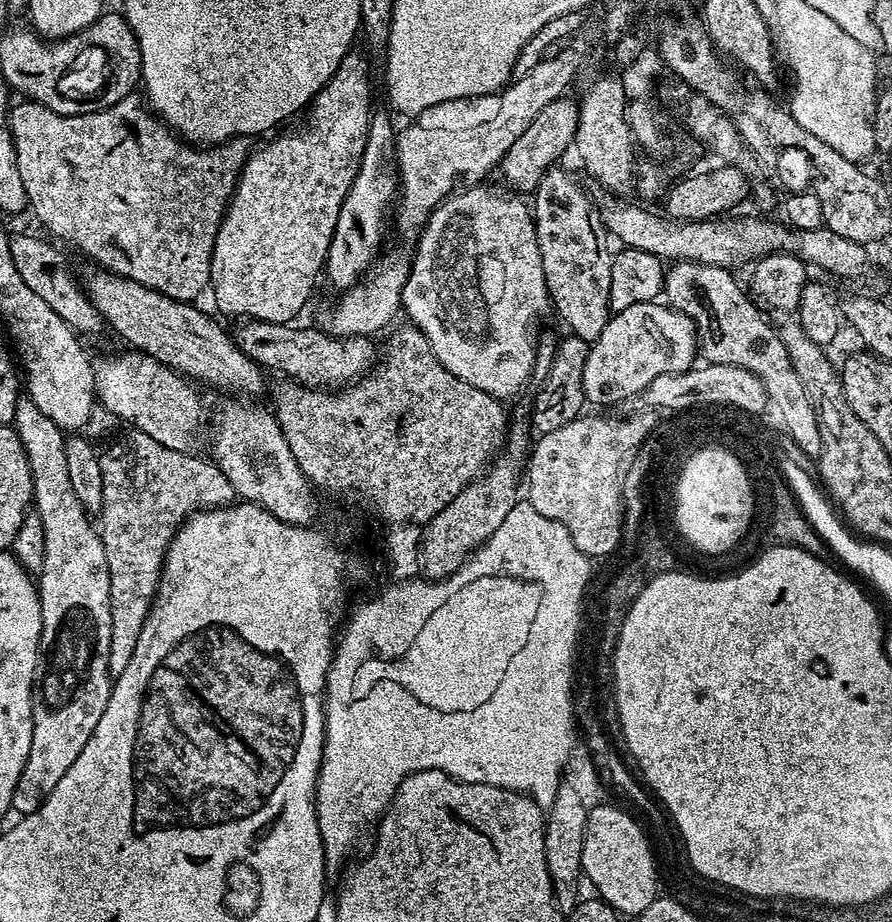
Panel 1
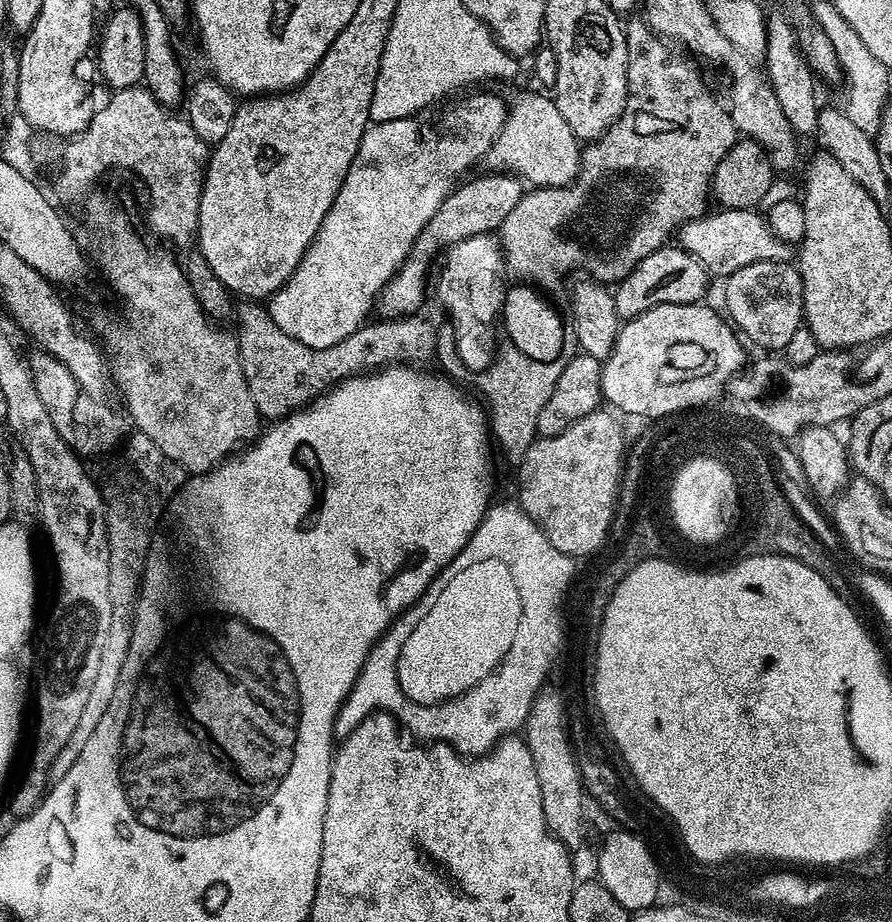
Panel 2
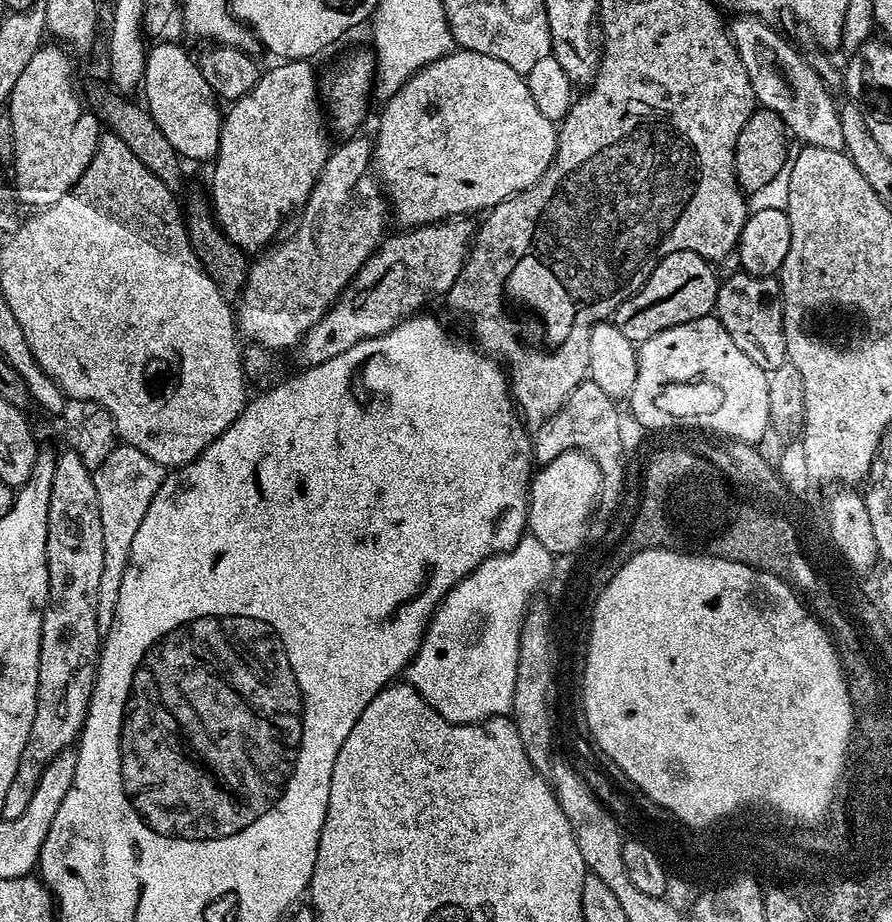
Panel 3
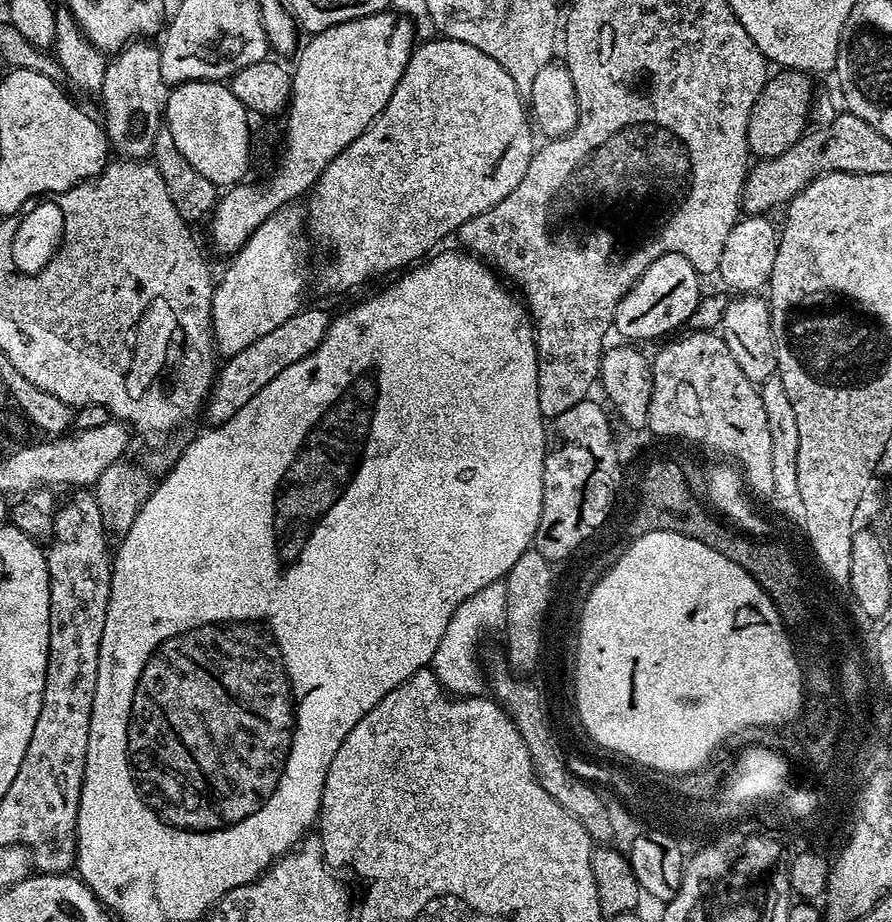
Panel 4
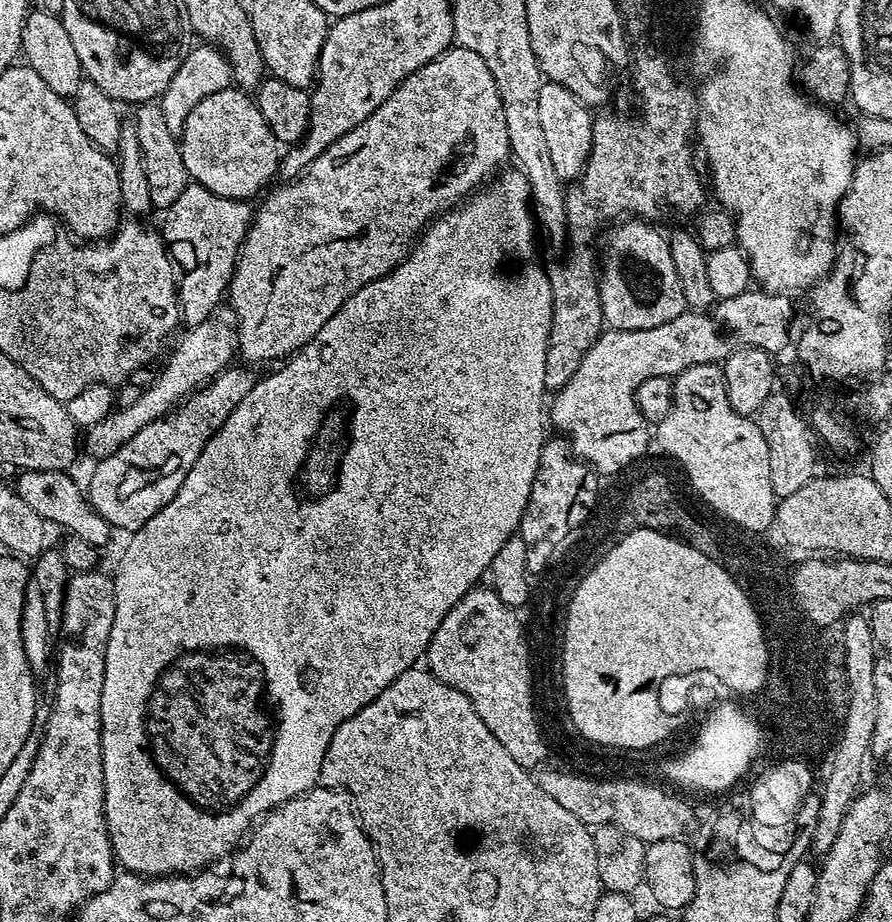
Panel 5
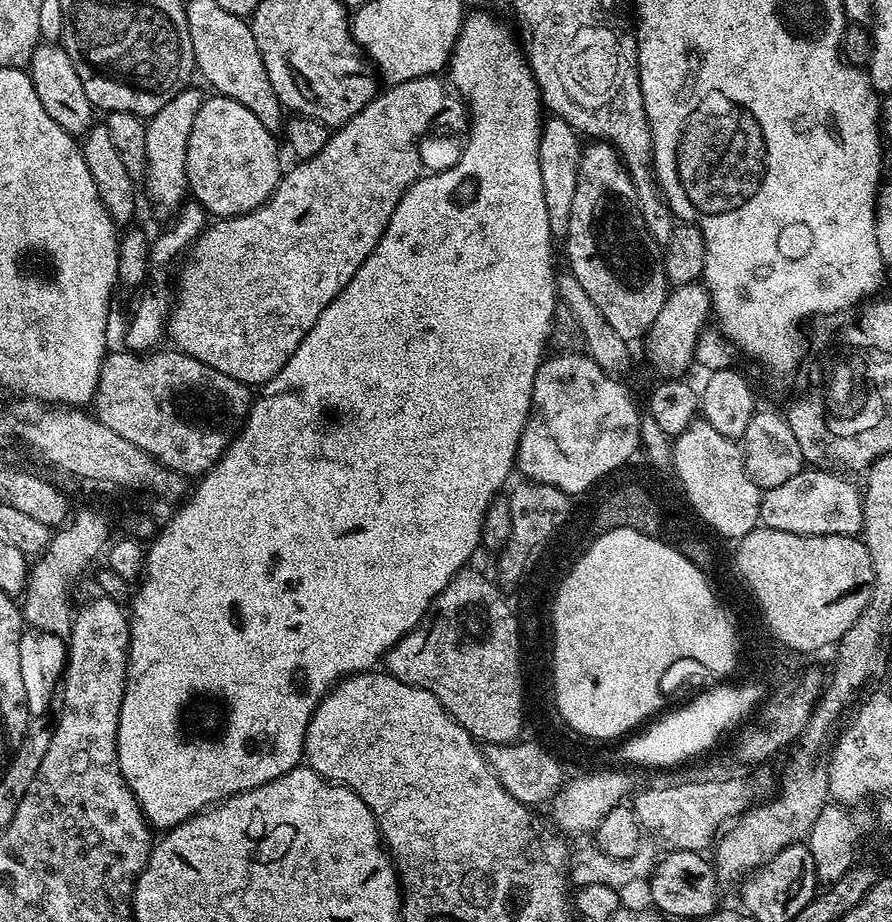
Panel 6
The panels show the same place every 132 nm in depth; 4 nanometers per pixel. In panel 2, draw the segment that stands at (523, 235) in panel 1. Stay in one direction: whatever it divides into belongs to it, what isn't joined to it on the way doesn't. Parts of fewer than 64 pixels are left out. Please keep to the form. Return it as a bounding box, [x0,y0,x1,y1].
[434,234,506,374]

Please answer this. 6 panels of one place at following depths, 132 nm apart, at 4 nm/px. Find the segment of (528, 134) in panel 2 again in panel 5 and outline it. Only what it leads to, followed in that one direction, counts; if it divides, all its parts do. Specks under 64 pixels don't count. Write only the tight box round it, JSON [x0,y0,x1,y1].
[226,46,509,366]

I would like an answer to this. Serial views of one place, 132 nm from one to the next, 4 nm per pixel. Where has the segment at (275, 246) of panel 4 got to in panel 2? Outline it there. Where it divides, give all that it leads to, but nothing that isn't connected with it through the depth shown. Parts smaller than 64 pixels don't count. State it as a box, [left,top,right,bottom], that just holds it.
[266,92,508,348]

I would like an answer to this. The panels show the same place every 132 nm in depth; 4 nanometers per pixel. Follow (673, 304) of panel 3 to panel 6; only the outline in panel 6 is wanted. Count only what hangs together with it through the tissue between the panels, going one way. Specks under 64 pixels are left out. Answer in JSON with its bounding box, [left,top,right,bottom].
[562,142,670,342]

